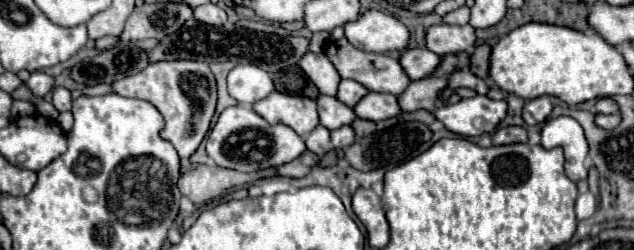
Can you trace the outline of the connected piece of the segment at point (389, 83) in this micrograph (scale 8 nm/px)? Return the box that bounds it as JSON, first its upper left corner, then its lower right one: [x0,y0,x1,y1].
[325,37,411,95]

